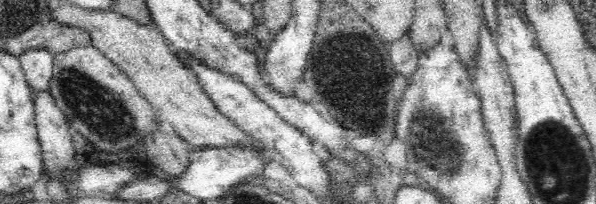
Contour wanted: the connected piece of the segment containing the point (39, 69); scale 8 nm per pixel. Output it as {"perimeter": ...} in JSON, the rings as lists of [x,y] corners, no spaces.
{"perimeter":[[[29,46],[18,55],[25,78],[33,91],[50,89],[48,86],[53,69],[53,54],[53,50],[47,46]]]}

